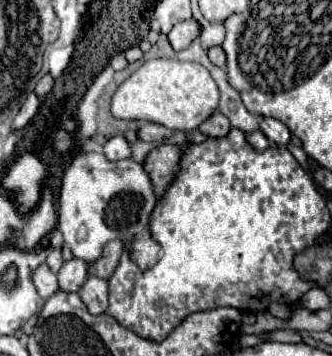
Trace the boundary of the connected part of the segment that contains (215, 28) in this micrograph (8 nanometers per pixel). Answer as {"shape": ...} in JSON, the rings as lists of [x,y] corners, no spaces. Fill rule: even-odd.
{"shape":[[[209,23],[209,25],[203,27],[199,39],[201,39],[201,45],[203,45],[205,49],[211,49],[211,47],[215,47],[215,45],[221,45],[221,43],[223,43],[223,37],[225,37],[223,25],[221,25],[221,23]]]}

